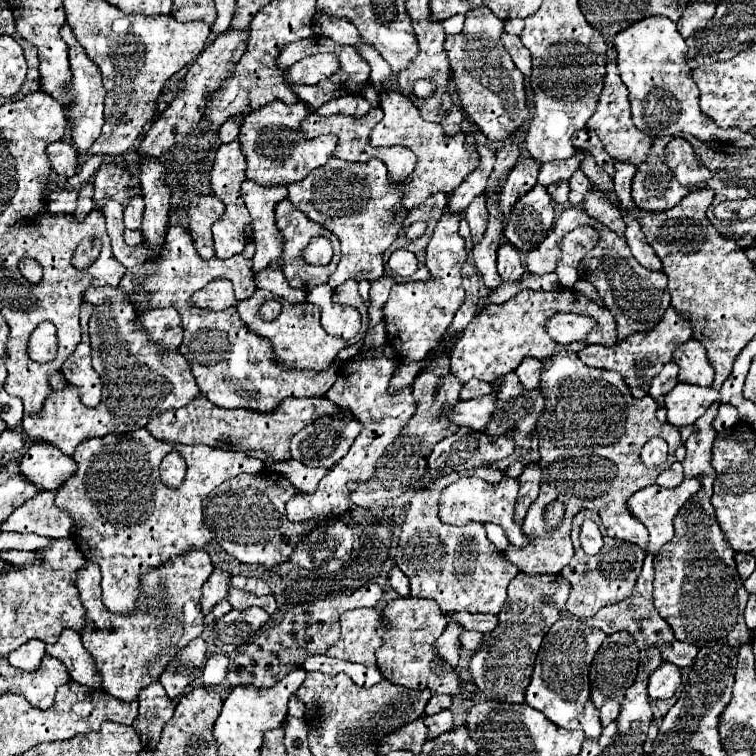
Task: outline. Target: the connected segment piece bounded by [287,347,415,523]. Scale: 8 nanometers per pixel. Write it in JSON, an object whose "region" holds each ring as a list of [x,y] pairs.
{"region":[[[379,347],[373,357],[353,359],[337,369],[337,381],[327,391],[327,397],[335,405],[345,405],[363,423],[363,431],[357,435],[353,447],[345,455],[345,459],[341,459],[341,463],[337,463],[333,469],[329,469],[329,473],[321,479],[317,491],[313,491],[313,493],[297,491],[297,495],[293,495],[293,499],[289,499],[289,503],[287,503],[287,519],[289,521],[301,523],[301,521],[319,519],[319,517],[325,519],[331,515],[341,517],[343,513],[347,513],[353,507],[353,503],[349,501],[349,483],[351,481],[365,483],[365,479],[373,479],[377,461],[385,455],[387,447],[393,443],[393,439],[397,439],[397,435],[401,433],[405,423],[409,423],[409,419],[413,417],[413,411],[415,411],[415,401],[411,397],[411,389],[401,389],[401,391],[397,391],[395,397],[389,397],[389,393],[387,393],[389,379],[395,373],[397,365],[399,363],[393,359],[387,359],[383,355],[383,347]]]}

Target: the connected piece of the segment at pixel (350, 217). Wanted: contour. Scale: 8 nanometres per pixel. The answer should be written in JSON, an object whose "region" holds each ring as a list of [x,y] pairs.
{"region":[[[331,157],[323,167],[313,169],[303,181],[287,187],[289,201],[311,221],[329,229],[341,243],[341,261],[329,277],[329,285],[333,289],[347,279],[375,281],[383,277],[383,253],[399,237],[409,213],[403,205],[405,187],[407,179],[389,181],[387,167],[381,159],[347,163],[335,157]]]}

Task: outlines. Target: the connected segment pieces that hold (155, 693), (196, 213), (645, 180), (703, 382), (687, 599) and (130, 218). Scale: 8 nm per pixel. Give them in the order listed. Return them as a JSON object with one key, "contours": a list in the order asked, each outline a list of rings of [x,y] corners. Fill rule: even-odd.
{"contours":[[[[159,681],[141,689],[137,729],[139,729],[139,737],[141,737],[141,743],[145,749],[157,747],[159,733],[165,727],[165,723],[173,717],[173,709],[175,709],[175,705],[167,697],[167,693]]],[[[199,193],[197,199],[191,199],[187,207],[189,217],[189,233],[195,241],[195,249],[201,259],[213,257],[213,239],[211,239],[211,225],[221,219],[223,203],[213,193]]],[[[671,137],[655,139],[651,155],[637,167],[633,177],[633,201],[639,209],[661,213],[689,195],[689,187],[681,187],[671,169],[663,163],[663,149]]],[[[689,339],[681,343],[681,347],[677,347],[673,353],[673,361],[677,361],[679,365],[679,381],[701,385],[701,387],[711,387],[715,371],[707,363],[705,347],[699,341]]],[[[715,401],[707,413],[703,417],[699,417],[695,421],[695,431],[693,435],[687,439],[685,447],[687,447],[687,457],[683,459],[683,469],[685,469],[685,477],[693,477],[693,475],[701,475],[701,483],[703,489],[685,503],[685,507],[677,513],[675,517],[675,537],[665,543],[661,547],[661,551],[655,555],[655,591],[653,591],[653,603],[659,611],[659,615],[673,627],[673,633],[677,639],[691,643],[695,647],[709,647],[713,643],[727,643],[733,647],[739,647],[741,643],[751,641],[751,631],[747,629],[745,621],[743,621],[743,609],[747,603],[747,591],[743,587],[741,577],[737,575],[737,567],[735,567],[735,551],[729,547],[725,533],[719,529],[713,505],[711,505],[711,495],[713,495],[713,481],[715,481],[715,471],[711,467],[711,447],[713,441],[717,437],[717,433],[711,429],[711,423],[717,415],[719,409],[719,401]]],[[[137,195],[129,201],[129,205],[125,207],[125,227],[127,229],[139,229],[141,227],[141,217],[143,217],[143,197]]]]}

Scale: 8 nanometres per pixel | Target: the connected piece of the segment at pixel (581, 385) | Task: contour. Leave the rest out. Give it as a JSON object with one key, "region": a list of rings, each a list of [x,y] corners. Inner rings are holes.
{"region":[[[557,359],[557,361],[547,361],[543,371],[547,377],[541,377],[541,391],[545,395],[545,413],[541,413],[537,421],[537,433],[539,433],[539,465],[543,469],[541,477],[541,493],[533,501],[533,505],[527,511],[527,517],[523,521],[523,533],[531,539],[529,547],[517,549],[509,545],[505,549],[505,557],[519,567],[519,571],[535,575],[535,573],[559,573],[571,559],[569,555],[569,533],[571,533],[571,519],[581,511],[581,509],[593,509],[601,515],[603,525],[613,539],[629,541],[645,549],[649,543],[649,531],[639,519],[633,519],[633,513],[627,511],[627,499],[637,493],[639,489],[653,485],[657,475],[667,469],[669,463],[675,461],[675,449],[681,445],[681,435],[677,427],[671,427],[669,423],[659,423],[657,421],[657,403],[653,399],[643,397],[643,399],[633,399],[627,383],[623,381],[621,375],[605,369],[595,369],[589,365],[583,365],[579,359]],[[651,437],[663,437],[669,443],[669,459],[655,467],[649,469],[641,463],[641,449]],[[549,503],[565,503],[565,519],[561,521],[561,527],[549,531],[543,523],[543,513]]]}

